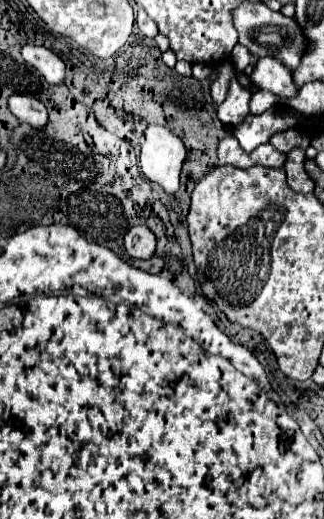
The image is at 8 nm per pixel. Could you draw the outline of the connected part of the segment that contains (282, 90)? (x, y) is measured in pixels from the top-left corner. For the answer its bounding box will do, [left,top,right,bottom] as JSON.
[250,57,298,97]

